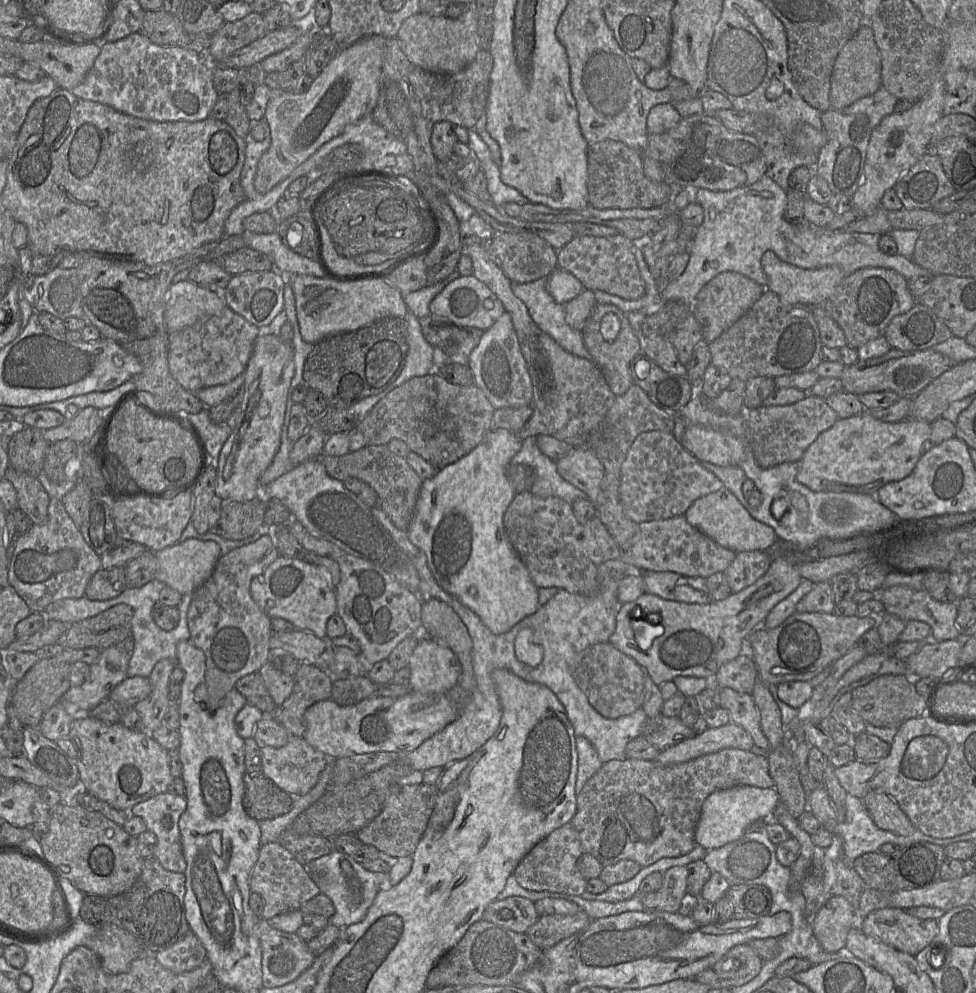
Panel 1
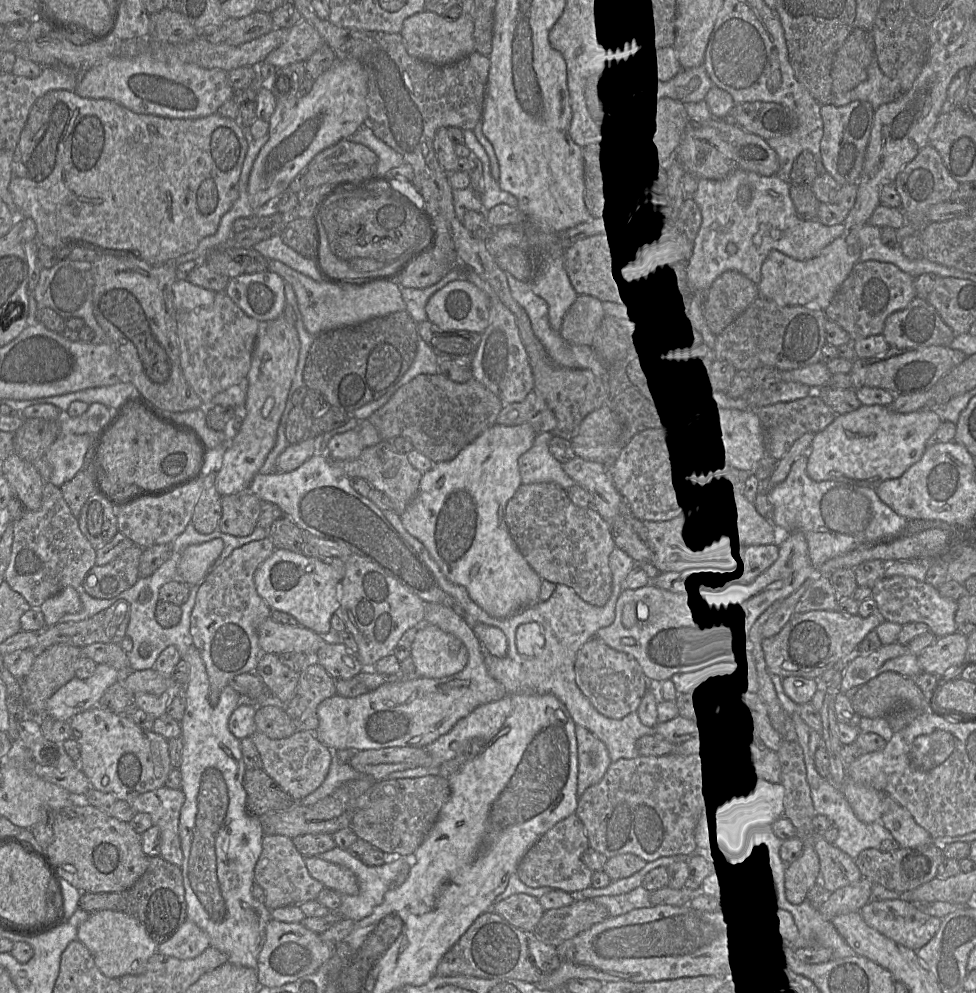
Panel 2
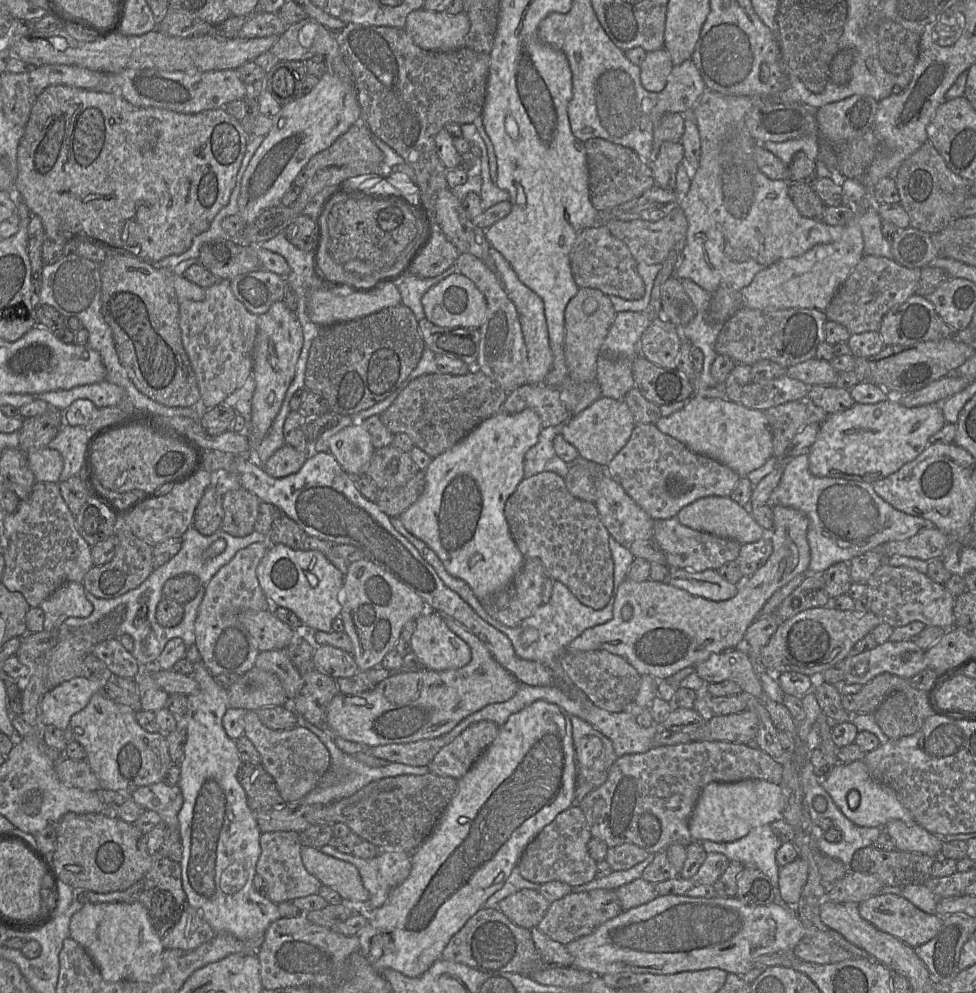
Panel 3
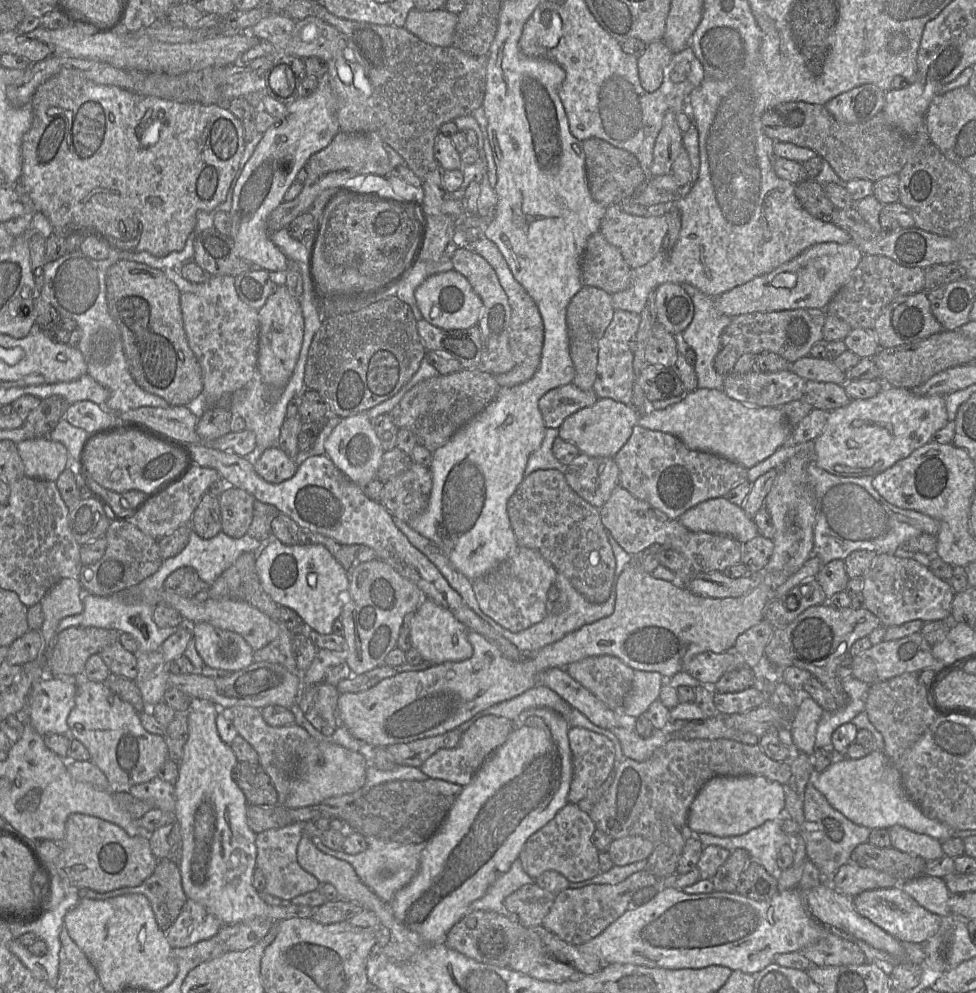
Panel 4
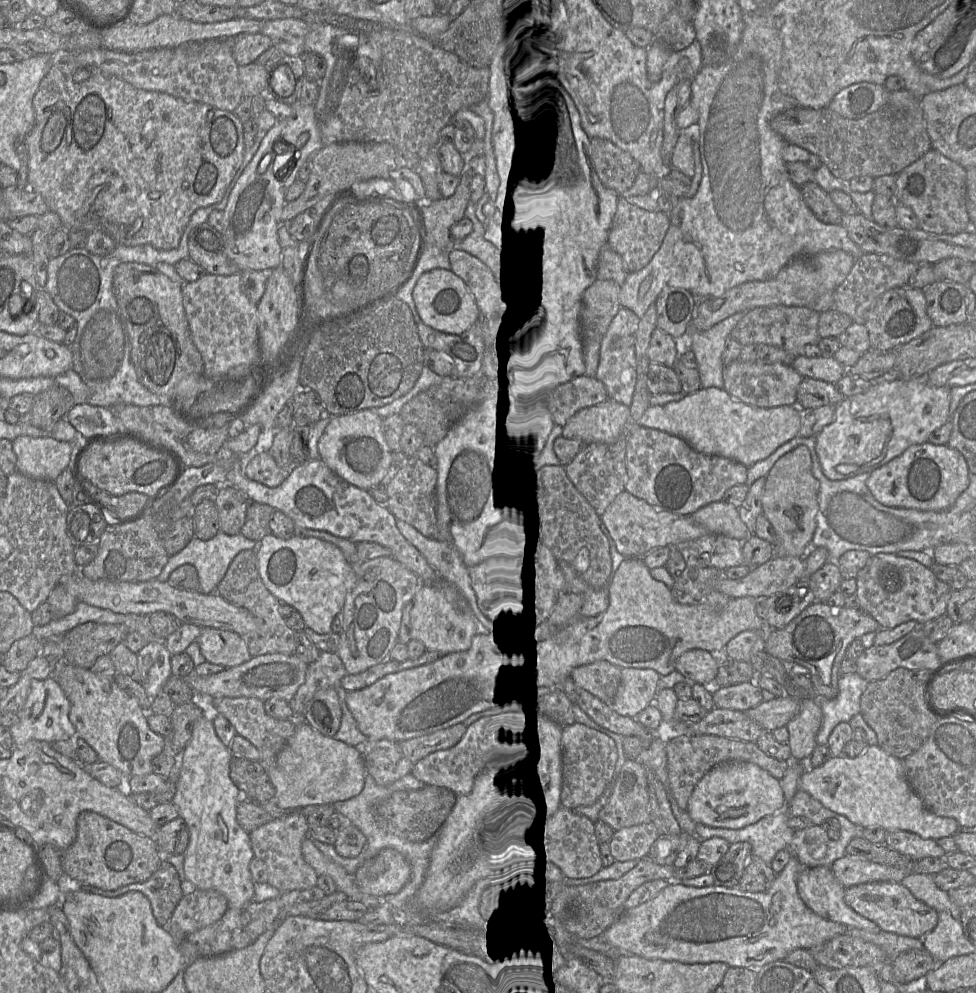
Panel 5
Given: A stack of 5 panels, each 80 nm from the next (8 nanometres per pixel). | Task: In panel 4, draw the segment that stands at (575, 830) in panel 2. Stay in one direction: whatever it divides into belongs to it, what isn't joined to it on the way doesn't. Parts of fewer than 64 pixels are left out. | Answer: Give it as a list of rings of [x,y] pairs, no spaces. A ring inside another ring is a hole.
[[[567,803],[546,825],[523,845],[518,860],[523,871],[533,880],[545,871],[555,871],[569,882],[582,882],[599,874],[598,850],[591,842],[596,830],[589,814],[575,804]]]

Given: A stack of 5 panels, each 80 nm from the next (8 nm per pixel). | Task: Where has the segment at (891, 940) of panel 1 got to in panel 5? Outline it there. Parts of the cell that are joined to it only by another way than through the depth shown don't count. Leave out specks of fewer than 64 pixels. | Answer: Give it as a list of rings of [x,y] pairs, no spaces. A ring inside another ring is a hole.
[[[872,882],[845,889],[846,904],[861,916],[877,924],[884,932],[922,939],[937,925],[938,912],[918,900],[909,889],[898,882]]]

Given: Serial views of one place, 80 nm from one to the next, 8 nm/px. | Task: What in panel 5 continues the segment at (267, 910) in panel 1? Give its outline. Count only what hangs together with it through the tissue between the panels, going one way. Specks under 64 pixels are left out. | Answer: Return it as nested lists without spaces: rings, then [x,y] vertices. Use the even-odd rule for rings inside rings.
[[[301,812],[273,818],[249,833],[254,857],[262,860],[268,872],[267,882],[281,893],[307,890],[317,885],[318,874],[303,858],[301,844],[309,836],[307,817]]]

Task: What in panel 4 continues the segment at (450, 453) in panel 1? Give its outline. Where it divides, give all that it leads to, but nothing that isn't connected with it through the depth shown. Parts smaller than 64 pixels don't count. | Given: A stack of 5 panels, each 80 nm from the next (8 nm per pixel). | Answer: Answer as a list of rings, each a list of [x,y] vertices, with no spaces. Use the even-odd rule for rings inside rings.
[[[482,368],[462,369],[448,375],[437,375],[417,383],[388,413],[399,428],[410,430],[418,444],[434,452],[444,446],[452,436],[496,397],[500,385],[494,375]]]

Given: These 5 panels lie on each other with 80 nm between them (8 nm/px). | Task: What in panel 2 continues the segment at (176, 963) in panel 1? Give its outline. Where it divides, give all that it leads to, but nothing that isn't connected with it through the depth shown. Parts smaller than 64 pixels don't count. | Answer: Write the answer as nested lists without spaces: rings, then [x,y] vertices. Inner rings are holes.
[[[187,919],[168,940],[158,946],[157,953],[178,959],[192,959],[209,946],[207,933]]]

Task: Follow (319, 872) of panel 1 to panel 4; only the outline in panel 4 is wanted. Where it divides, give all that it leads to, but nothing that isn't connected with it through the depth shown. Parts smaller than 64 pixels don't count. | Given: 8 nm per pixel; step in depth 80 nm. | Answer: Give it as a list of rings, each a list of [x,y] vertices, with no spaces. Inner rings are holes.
[[[364,836],[367,849],[356,855],[348,855],[342,851],[334,851],[319,841],[315,846],[324,854],[349,863],[360,880],[385,904],[389,905],[395,894],[408,885],[415,877],[420,866],[420,855],[425,844],[402,844],[373,836]]]

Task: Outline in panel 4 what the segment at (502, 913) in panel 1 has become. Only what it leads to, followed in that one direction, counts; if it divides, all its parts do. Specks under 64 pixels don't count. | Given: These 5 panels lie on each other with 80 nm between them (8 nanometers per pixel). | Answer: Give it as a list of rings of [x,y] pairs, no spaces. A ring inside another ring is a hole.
[[[532,883],[522,886],[507,896],[503,901],[503,905],[505,910],[521,926],[533,928],[542,924],[555,895]]]

